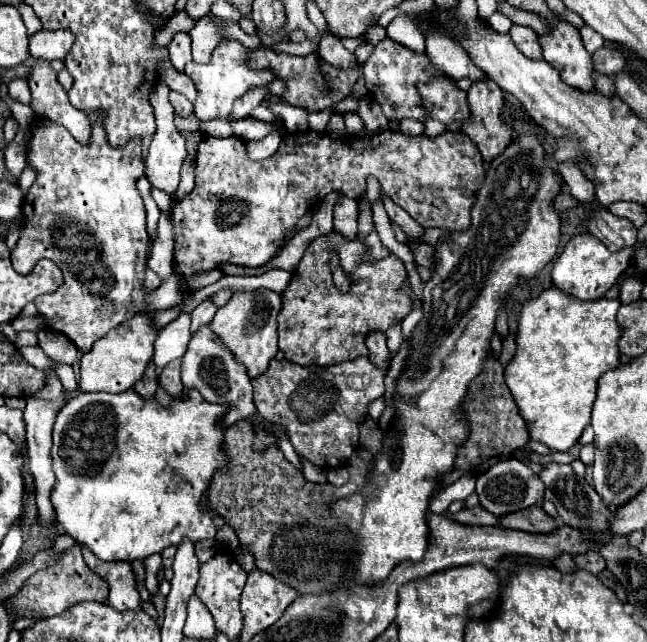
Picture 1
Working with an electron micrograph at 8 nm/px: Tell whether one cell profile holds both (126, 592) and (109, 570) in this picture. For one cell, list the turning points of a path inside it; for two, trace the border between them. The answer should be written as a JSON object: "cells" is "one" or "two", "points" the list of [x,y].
{"cells":"one","points":[[113,583]]}

